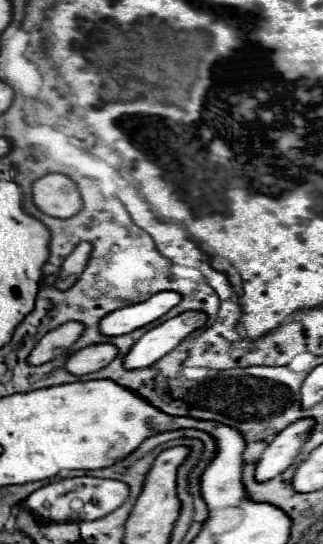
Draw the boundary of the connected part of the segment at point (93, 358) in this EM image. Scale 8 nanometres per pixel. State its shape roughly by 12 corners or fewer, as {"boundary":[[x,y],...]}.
{"boundary":[[111,343],[89,345],[69,357],[65,369],[87,375],[119,355]]}

